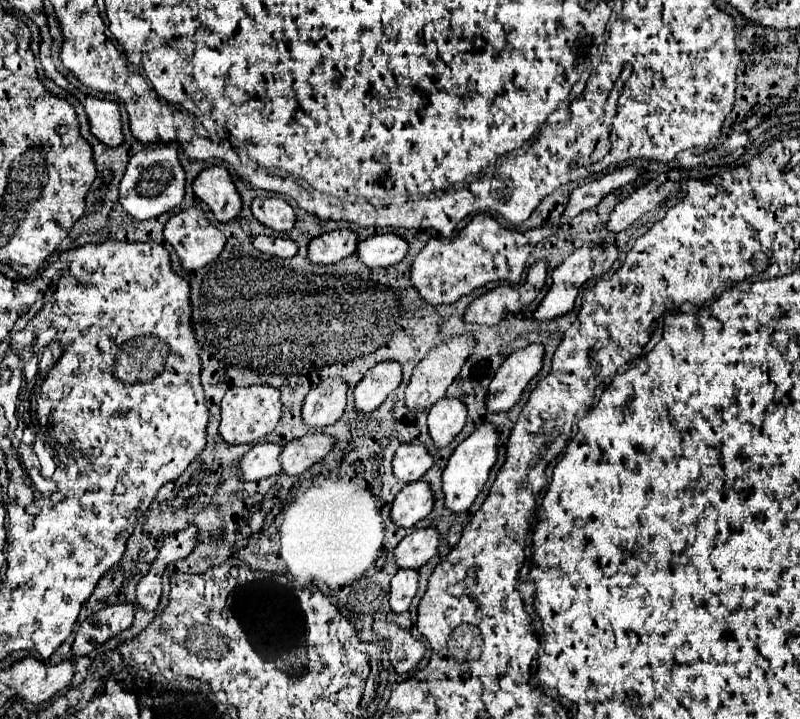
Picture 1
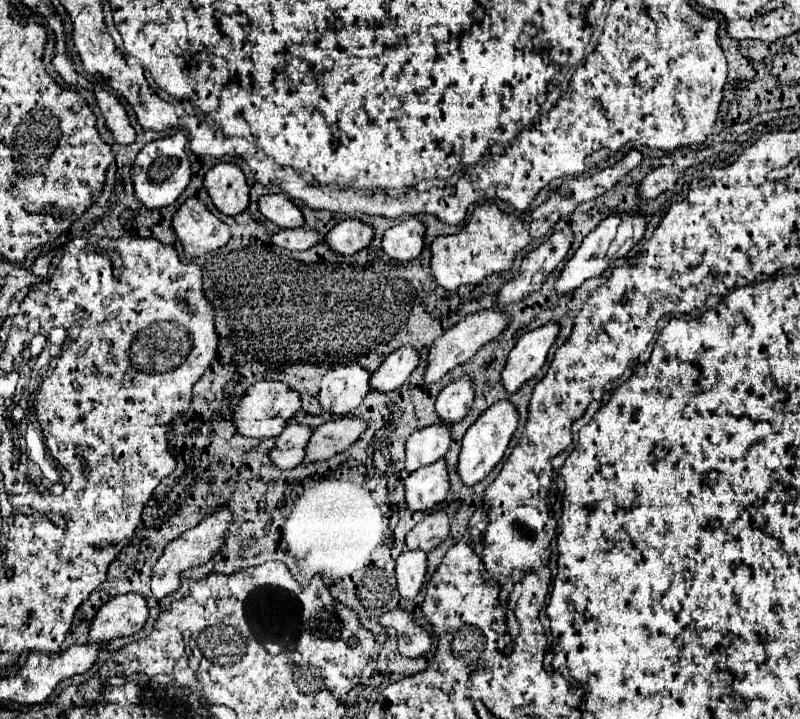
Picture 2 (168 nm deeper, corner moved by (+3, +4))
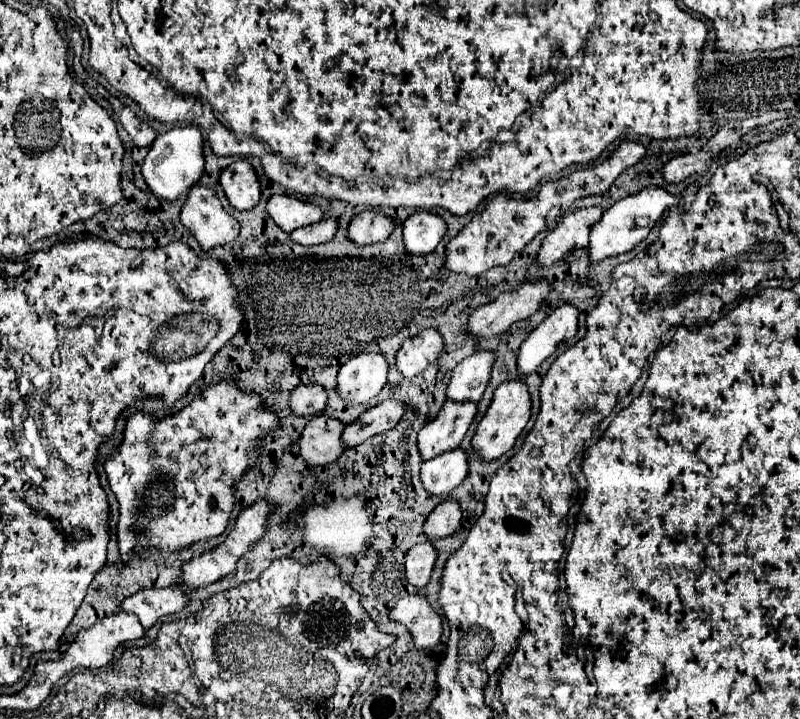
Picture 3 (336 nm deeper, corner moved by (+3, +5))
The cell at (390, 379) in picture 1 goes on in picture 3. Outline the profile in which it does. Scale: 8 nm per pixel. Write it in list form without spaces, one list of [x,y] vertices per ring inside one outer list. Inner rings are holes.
[[[426,329],[410,339],[406,339],[398,351],[398,371],[404,377],[414,377],[422,373],[428,365],[436,363],[444,353],[442,335],[436,329]]]

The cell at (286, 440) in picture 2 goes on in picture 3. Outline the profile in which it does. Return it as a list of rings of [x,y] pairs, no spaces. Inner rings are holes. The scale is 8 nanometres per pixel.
[[[316,415],[308,421],[304,427],[304,433],[298,441],[300,455],[310,465],[330,465],[344,453],[344,441],[342,441],[344,423],[326,417]]]

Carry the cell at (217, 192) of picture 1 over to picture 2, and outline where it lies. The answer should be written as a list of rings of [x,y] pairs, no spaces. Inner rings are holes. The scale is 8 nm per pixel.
[[[220,162],[212,166],[204,176],[204,190],[226,216],[236,216],[248,208],[248,184],[244,172],[234,164]]]

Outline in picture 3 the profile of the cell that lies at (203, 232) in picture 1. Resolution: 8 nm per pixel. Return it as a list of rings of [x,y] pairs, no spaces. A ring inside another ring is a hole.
[[[194,185],[180,217],[204,251],[216,245],[226,245],[240,233],[240,223],[228,211],[224,211],[220,199],[210,187]]]

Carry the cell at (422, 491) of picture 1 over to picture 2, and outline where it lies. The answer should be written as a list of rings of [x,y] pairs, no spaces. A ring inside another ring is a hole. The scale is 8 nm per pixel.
[[[438,460],[412,472],[404,480],[406,506],[410,512],[426,512],[438,506],[448,494],[448,472],[446,462]]]

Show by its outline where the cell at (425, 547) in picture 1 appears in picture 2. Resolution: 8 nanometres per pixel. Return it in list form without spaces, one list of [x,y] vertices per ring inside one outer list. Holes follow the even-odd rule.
[[[434,512],[426,514],[420,524],[416,524],[408,536],[406,536],[406,548],[408,550],[422,550],[430,552],[434,550],[440,542],[446,540],[450,532],[450,520],[444,512]]]

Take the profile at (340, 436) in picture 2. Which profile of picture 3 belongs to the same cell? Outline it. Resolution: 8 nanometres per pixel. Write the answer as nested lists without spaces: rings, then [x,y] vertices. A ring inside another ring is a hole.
[[[396,399],[380,401],[376,407],[362,413],[360,419],[346,425],[342,439],[346,441],[346,447],[354,447],[378,433],[392,429],[402,419],[402,415],[404,415],[402,401],[396,401]]]

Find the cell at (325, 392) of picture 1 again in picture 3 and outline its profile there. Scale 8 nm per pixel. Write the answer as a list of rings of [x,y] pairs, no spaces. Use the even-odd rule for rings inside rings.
[[[362,353],[348,359],[338,373],[338,393],[352,403],[368,403],[386,385],[388,361],[382,353]]]

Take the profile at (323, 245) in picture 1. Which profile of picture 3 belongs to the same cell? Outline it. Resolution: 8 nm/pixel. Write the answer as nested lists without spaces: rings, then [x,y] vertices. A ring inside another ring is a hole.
[[[364,211],[350,221],[348,237],[358,245],[370,245],[386,241],[394,231],[396,223],[380,211]]]

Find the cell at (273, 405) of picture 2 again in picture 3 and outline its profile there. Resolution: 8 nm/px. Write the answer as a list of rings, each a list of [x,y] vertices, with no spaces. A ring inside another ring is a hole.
[[[300,385],[292,391],[290,403],[296,415],[320,415],[326,409],[328,393],[322,385]]]

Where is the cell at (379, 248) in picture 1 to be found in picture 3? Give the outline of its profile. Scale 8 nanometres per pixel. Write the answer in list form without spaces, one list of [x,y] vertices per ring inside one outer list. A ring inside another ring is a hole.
[[[416,211],[402,223],[408,253],[432,253],[446,235],[446,221],[432,211]]]

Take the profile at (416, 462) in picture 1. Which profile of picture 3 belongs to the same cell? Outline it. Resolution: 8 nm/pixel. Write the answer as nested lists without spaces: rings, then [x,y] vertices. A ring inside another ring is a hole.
[[[450,401],[442,405],[440,413],[426,423],[418,433],[418,449],[422,459],[432,459],[438,453],[460,447],[470,423],[478,413],[474,401]]]

